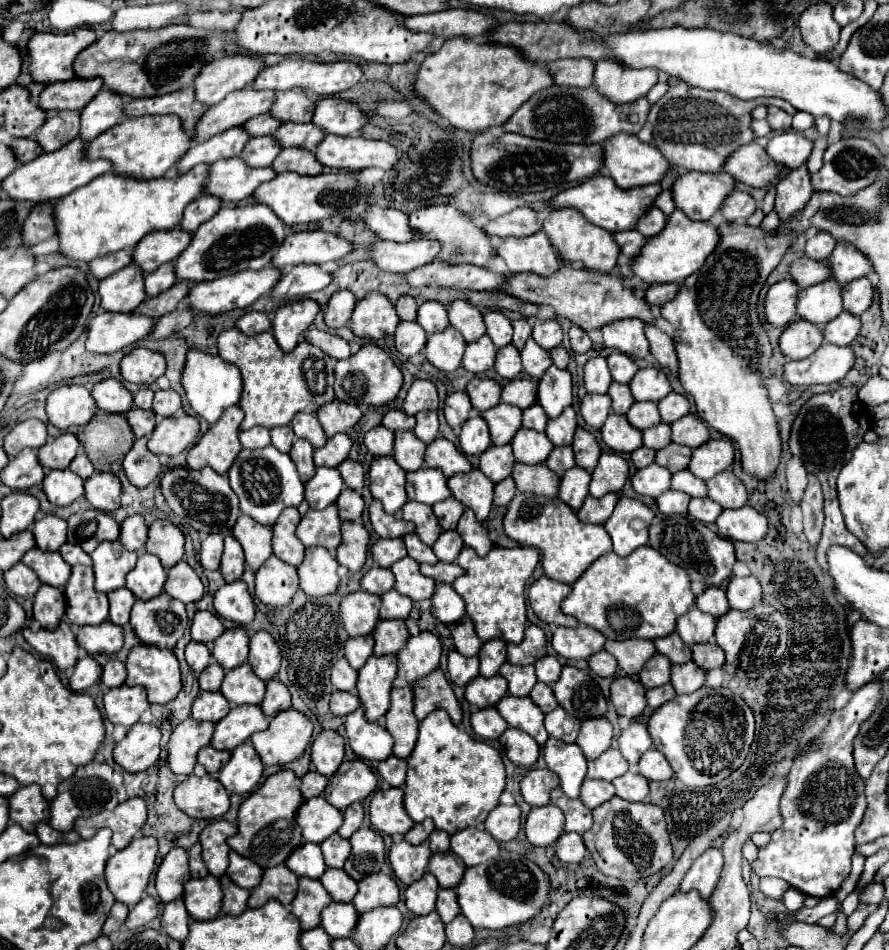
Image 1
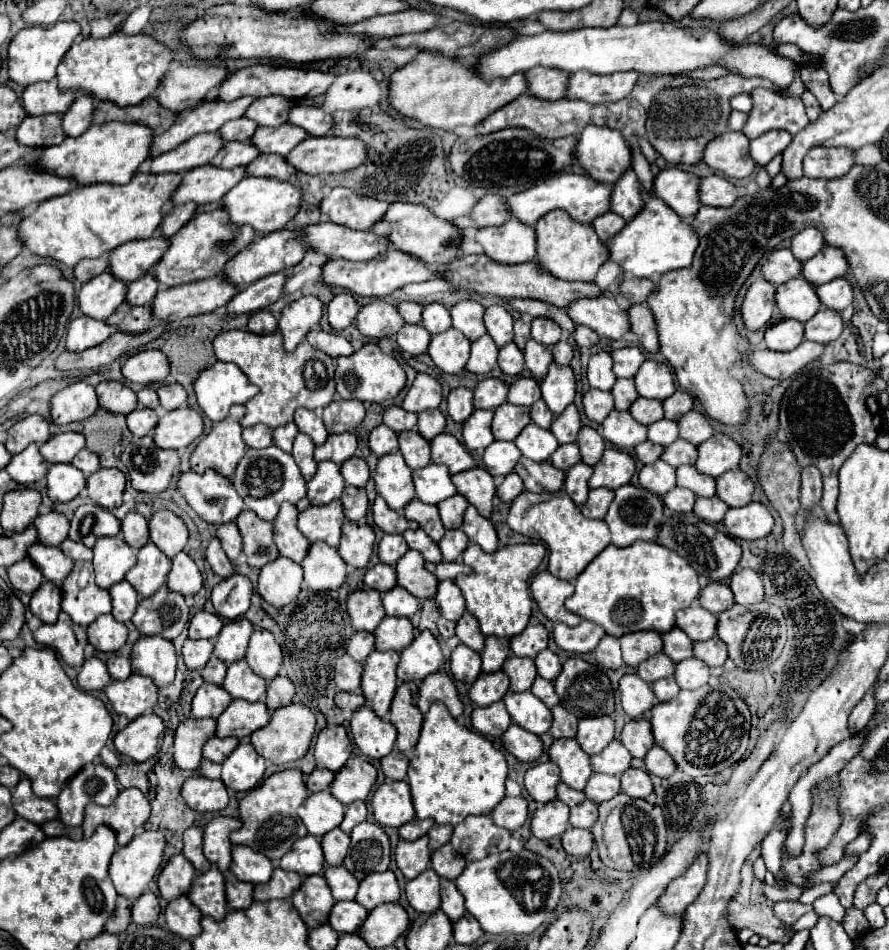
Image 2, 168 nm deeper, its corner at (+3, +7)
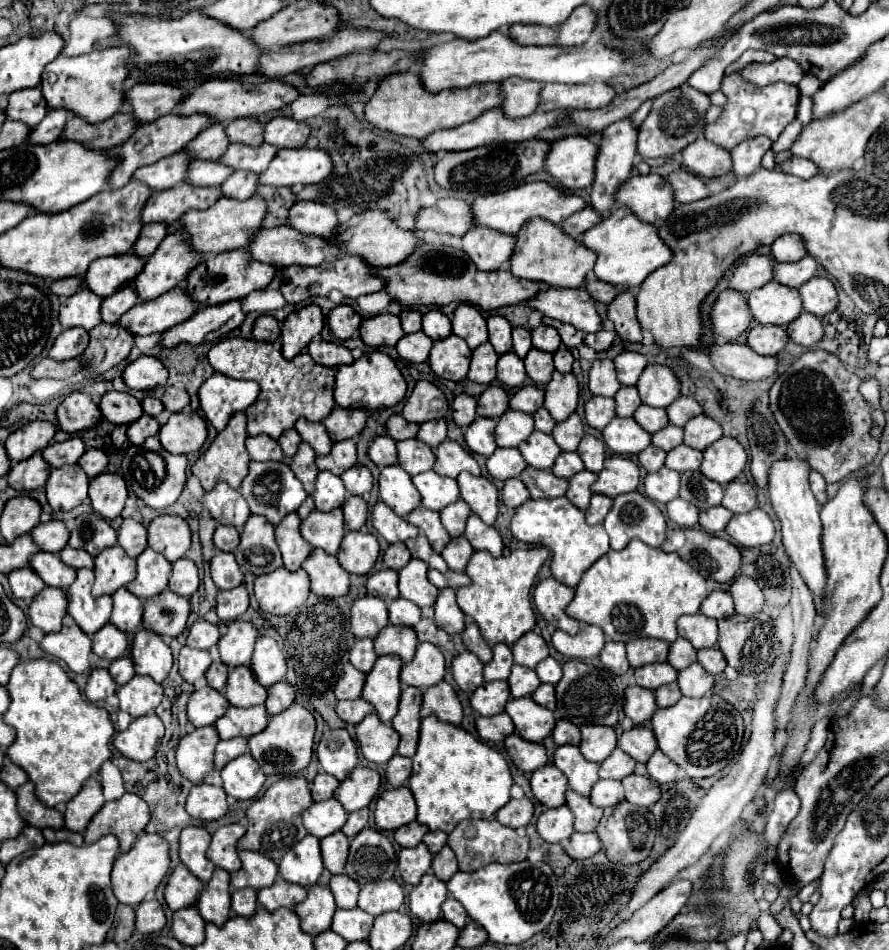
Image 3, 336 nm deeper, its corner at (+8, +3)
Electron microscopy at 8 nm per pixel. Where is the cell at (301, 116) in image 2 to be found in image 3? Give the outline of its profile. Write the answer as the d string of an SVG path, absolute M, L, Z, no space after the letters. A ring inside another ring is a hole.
M286 115L272 117L264 125L264 141L276 145L278 149L284 147L304 147L310 137L310 129L302 121L294 121Z

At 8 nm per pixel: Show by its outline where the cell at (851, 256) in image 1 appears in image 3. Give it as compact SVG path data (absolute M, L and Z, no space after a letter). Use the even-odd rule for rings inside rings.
M804 257L796 263L774 263L774 281L798 289L804 281L808 281L812 275L816 275L818 263L812 257Z

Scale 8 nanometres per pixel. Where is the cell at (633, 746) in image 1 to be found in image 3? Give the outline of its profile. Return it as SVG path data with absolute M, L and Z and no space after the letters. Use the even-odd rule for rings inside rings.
M636 725L634 729L624 731L618 737L618 747L624 753L628 753L634 761L648 763L652 753L658 749L658 741L656 741L656 735L654 735L654 731L650 727Z

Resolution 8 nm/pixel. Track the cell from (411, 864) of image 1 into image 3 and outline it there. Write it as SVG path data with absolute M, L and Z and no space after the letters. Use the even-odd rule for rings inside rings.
M420 843L418 847L412 847L412 849L400 851L398 869L400 869L402 879L410 885L418 885L422 875L430 869L430 865L432 865L432 853L428 851L428 847L424 843Z

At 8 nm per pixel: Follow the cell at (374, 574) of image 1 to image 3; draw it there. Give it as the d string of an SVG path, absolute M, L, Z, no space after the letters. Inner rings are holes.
M392 569L376 571L368 577L366 587L368 587L368 595L380 597L386 603L390 603L400 595L400 591L398 591L398 571L392 571Z

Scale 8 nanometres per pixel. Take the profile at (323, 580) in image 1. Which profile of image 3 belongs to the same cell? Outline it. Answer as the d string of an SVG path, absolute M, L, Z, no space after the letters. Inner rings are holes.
M312 549L302 569L310 575L312 593L318 597L342 597L350 589L350 573L338 563L336 557L322 549Z

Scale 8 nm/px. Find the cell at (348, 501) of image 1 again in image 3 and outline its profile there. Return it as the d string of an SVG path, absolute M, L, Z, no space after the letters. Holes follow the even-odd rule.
M350 495L346 499L342 511L344 511L344 523L346 523L348 531L358 531L368 519L366 501L362 497L356 497L356 495Z

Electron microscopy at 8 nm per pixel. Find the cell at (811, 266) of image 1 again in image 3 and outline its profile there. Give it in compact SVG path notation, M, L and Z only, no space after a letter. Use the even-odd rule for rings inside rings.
M748 253L742 257L742 261L736 265L736 271L730 279L730 289L748 293L768 281L772 281L772 257Z

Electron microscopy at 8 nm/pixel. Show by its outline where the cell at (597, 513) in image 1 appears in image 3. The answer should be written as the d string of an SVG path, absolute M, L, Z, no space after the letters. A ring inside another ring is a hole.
M594 495L594 497L592 497L592 503L590 503L588 511L586 511L586 521L588 521L588 525L598 525L598 523L602 523L604 517L608 515L610 507L612 507L612 499L610 499L610 497Z

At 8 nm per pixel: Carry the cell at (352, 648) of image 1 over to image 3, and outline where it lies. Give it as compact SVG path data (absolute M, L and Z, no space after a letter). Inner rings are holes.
M364 639L364 641L356 641L354 647L350 649L350 663L362 671L362 673L370 673L374 663L376 663L378 655L374 653L374 643L372 639Z

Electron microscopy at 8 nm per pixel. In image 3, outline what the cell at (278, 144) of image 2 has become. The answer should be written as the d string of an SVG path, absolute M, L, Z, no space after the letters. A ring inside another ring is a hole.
M264 143L258 145L256 149L252 149L250 145L230 145L218 161L236 171L262 173L276 153L278 149L272 149L272 145L264 145Z

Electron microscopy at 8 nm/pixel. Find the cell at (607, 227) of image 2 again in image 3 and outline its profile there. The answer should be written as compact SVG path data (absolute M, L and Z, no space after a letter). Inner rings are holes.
M586 207L586 209L580 209L576 211L574 215L570 215L568 219L564 219L560 223L562 231L566 235L570 235L572 239L580 239L580 233L584 233L584 229L590 229L592 225L596 225L596 221L600 221L602 217L592 209L592 207Z

